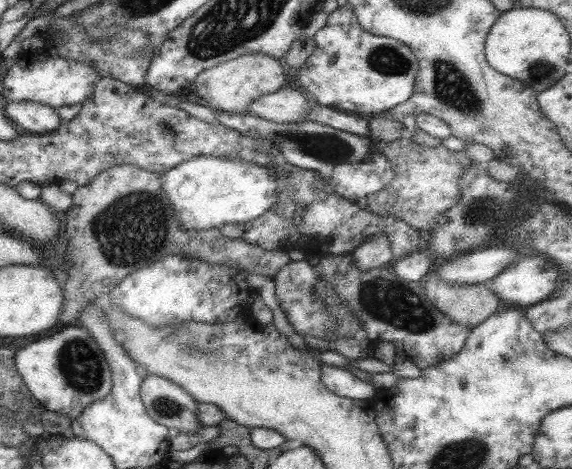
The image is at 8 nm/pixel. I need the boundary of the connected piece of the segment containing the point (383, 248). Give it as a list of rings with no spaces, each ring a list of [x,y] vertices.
[[[385,233],[371,235],[365,242],[359,244],[355,251],[351,252],[355,267],[359,270],[371,270],[389,266],[387,262],[392,260],[391,241]]]

